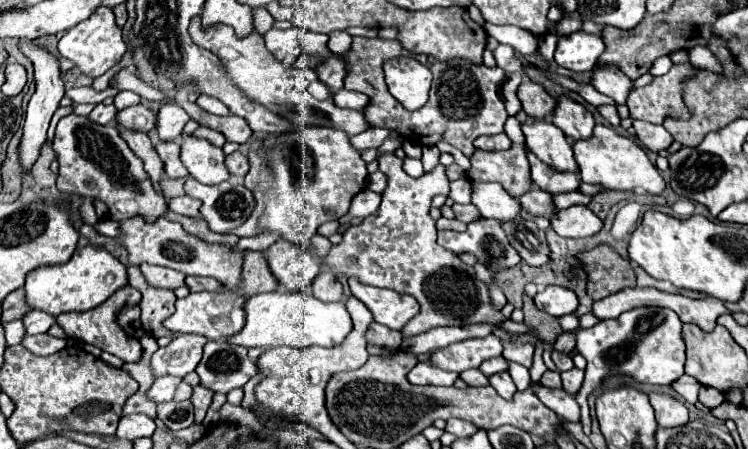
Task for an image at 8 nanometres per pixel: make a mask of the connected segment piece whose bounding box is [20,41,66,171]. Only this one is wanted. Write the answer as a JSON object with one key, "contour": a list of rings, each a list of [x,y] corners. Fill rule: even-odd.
{"contour":[[[26,41],[22,43],[22,53],[34,63],[34,77],[36,77],[36,91],[28,103],[28,111],[26,111],[26,123],[24,123],[24,137],[22,137],[22,143],[20,143],[20,161],[22,161],[22,167],[26,171],[32,169],[32,165],[36,163],[38,155],[40,155],[40,149],[46,141],[46,131],[48,131],[48,125],[50,125],[50,119],[54,115],[54,111],[58,109],[60,105],[60,99],[64,97],[64,81],[62,81],[62,71],[60,71],[60,61],[54,53],[46,51],[44,47],[36,45],[34,41]]]}

